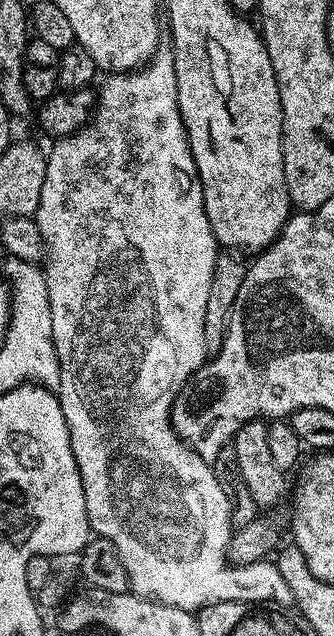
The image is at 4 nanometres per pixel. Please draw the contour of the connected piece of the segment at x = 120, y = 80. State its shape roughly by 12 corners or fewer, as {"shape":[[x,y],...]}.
{"shape":[[170,47],[54,141],[57,395],[130,591],[279,606],[171,427],[220,249]]}

